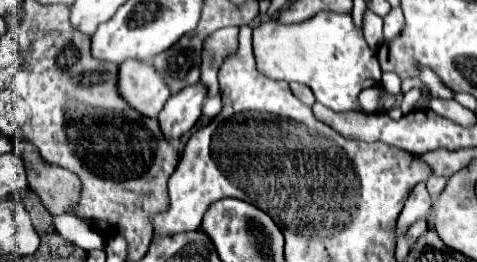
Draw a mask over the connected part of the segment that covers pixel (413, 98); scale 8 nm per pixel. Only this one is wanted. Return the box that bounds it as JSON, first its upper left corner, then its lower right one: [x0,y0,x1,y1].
[400,89,421,114]

